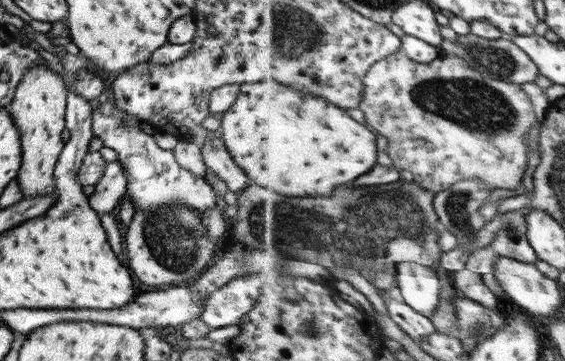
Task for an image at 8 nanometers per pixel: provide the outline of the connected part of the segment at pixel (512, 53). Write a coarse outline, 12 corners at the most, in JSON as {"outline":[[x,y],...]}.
{"outline":[[469,33],[444,40],[484,77],[522,85],[541,74],[532,57],[507,36]]}

